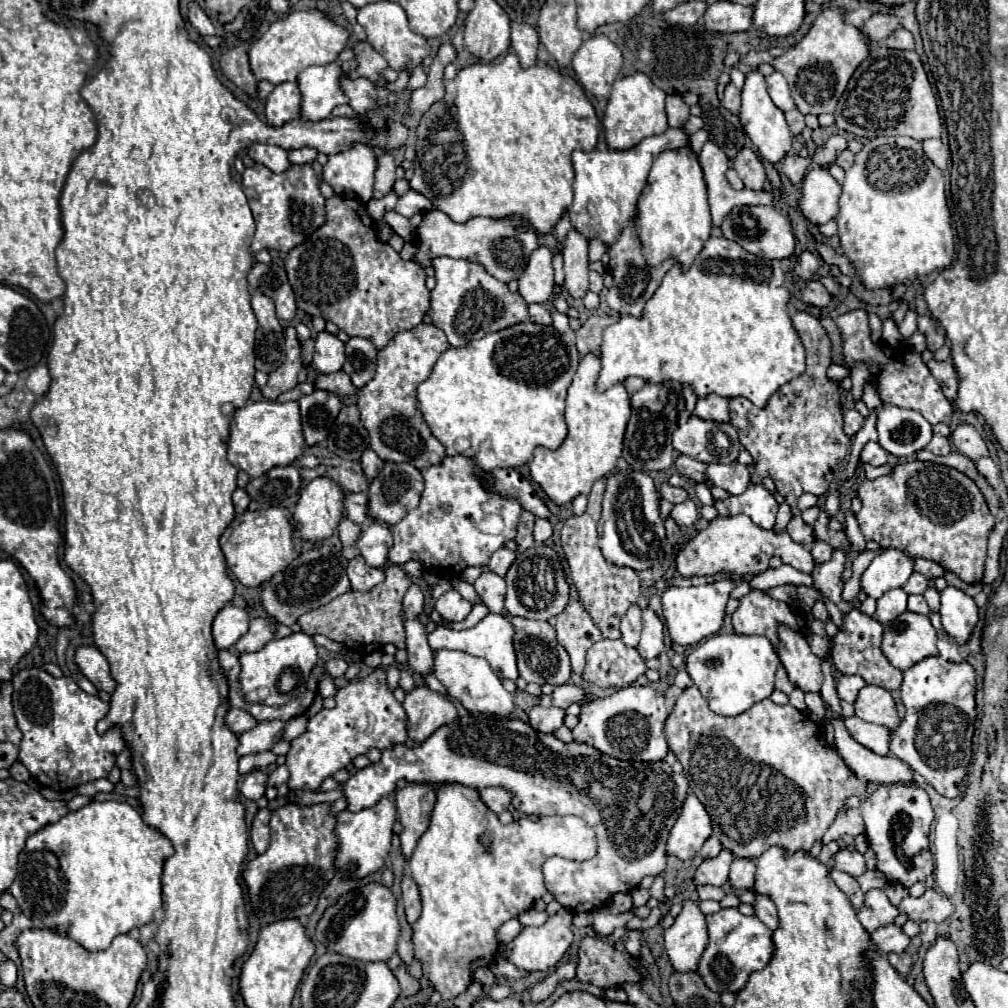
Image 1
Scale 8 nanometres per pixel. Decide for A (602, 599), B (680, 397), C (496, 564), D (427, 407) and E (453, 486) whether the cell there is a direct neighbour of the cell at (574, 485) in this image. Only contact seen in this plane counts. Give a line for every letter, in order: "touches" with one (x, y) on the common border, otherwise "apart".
A: touches (594, 482)
B: touches (626, 428)
C: apart
D: touches (564, 418)
E: apart

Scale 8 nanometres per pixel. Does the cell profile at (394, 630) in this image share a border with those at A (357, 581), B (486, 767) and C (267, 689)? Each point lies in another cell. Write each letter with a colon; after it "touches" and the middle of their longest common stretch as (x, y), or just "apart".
A: touches (374, 586)
B: apart
C: touches (306, 634)

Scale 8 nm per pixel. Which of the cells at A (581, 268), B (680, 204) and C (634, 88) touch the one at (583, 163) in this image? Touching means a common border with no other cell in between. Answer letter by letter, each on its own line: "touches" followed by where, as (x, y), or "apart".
A: touches (580, 232)
B: touches (641, 190)
C: touches (638, 141)

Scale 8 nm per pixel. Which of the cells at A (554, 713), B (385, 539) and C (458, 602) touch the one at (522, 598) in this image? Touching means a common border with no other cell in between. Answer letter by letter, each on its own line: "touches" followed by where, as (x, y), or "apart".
A: apart
B: apart
C: apart

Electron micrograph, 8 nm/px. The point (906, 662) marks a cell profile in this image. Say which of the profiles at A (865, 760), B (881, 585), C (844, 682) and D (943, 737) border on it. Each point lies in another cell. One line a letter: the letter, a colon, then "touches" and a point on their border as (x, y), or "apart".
A: apart
B: apart
C: apart
D: touches (920, 660)

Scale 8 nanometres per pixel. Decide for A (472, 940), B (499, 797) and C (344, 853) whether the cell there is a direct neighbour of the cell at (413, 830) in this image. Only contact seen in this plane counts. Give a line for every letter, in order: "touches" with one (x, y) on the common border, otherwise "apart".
A: touches (428, 825)
B: apart
C: touches (395, 808)

